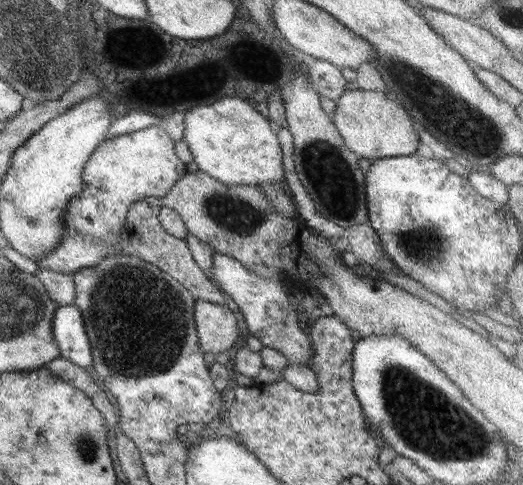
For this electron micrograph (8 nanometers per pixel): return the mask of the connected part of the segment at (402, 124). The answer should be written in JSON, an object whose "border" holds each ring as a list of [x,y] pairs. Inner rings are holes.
{"border":[[[346,90],[337,101],[332,121],[346,147],[360,158],[392,158],[418,152],[420,136],[414,128],[414,120],[388,92]]]}

